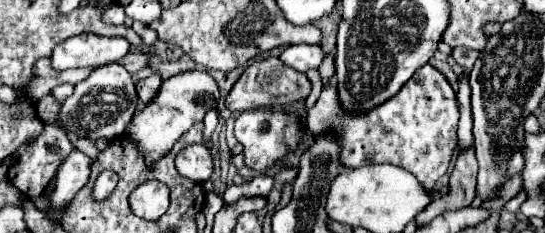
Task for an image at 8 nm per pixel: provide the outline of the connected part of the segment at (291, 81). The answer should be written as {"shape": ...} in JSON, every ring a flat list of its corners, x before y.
{"shape":[[268,57,262,61,254,61,242,77,232,87,230,95,226,97,226,107,230,107,236,113,244,111,256,111,266,109,272,105,292,105,296,101,304,101,310,95,310,79,306,79,306,73,294,71,292,67,286,67,280,57]]}

